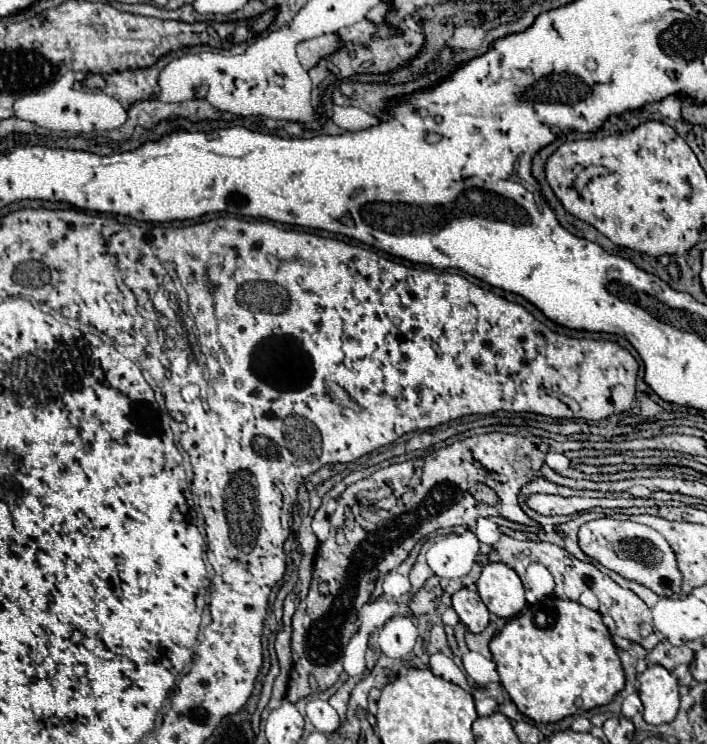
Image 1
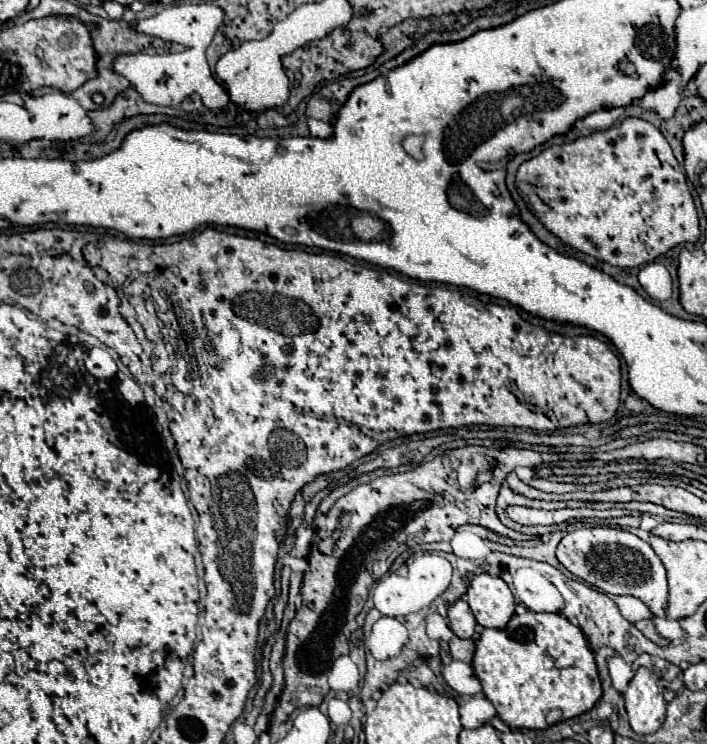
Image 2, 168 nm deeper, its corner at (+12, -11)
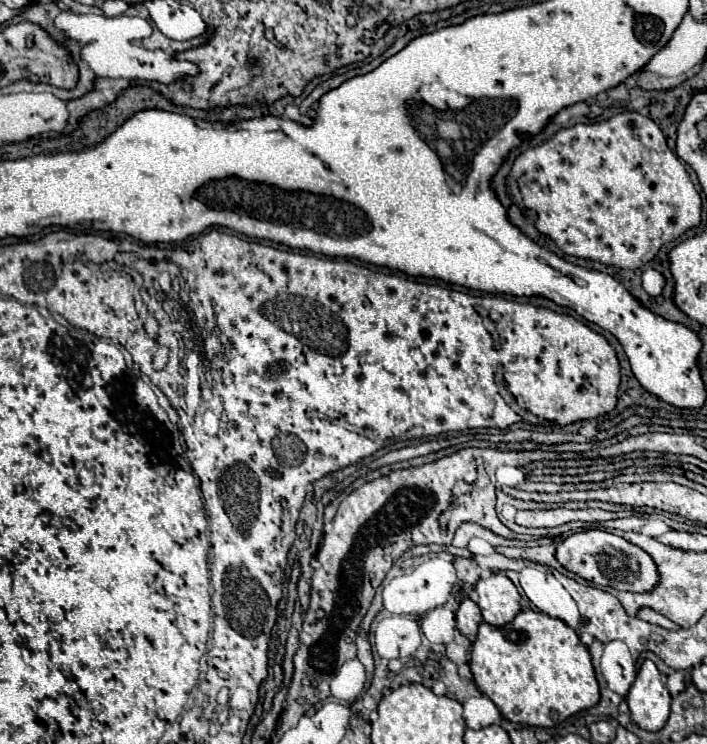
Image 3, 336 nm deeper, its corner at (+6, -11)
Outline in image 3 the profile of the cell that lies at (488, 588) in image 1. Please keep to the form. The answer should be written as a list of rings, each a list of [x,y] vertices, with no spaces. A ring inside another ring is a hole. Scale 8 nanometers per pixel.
[[[494,573],[486,579],[480,579],[474,591],[478,593],[478,607],[484,621],[494,627],[504,627],[522,609],[522,597],[518,589],[502,573]]]

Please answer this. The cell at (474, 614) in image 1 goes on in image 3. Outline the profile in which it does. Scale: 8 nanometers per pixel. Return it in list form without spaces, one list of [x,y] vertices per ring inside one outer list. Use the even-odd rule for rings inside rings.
[[[464,599],[456,611],[456,627],[458,631],[468,637],[470,641],[476,639],[478,627],[482,623],[482,613],[478,609],[478,605],[472,599]]]

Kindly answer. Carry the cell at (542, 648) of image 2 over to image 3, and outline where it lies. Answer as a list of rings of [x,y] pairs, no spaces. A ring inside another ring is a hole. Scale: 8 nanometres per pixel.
[[[522,609],[514,621],[504,627],[492,627],[488,623],[480,625],[478,637],[472,645],[472,661],[470,669],[474,675],[476,687],[494,701],[494,705],[502,711],[502,717],[512,723],[524,723],[530,727],[554,727],[566,721],[570,715],[590,709],[600,701],[600,689],[592,667],[592,657],[588,647],[580,641],[578,633],[554,619],[546,613]]]

